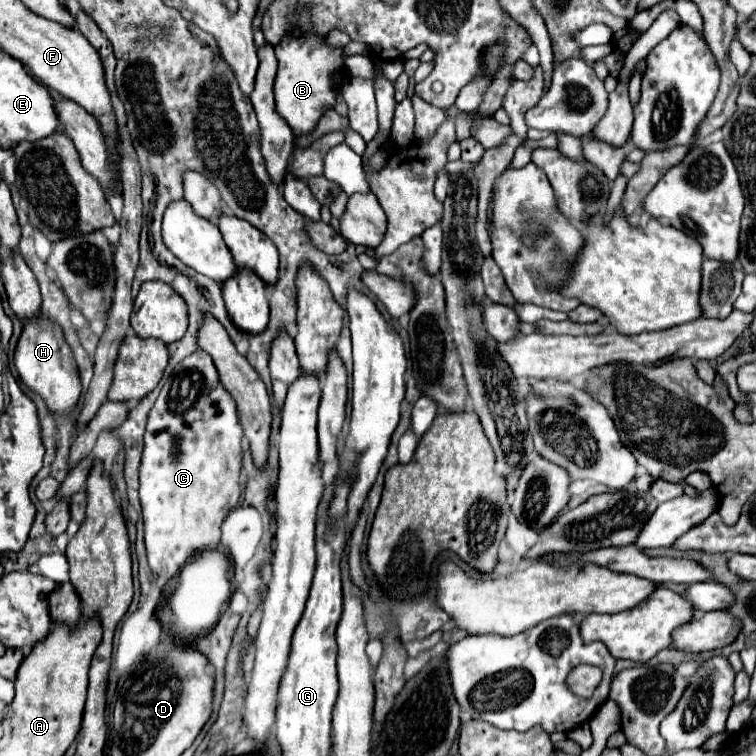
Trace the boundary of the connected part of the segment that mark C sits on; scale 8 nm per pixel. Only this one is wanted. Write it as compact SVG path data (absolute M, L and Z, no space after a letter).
M195 351L179 365L175 365L147 417L145 449L139 475L139 497L145 523L147 559L151 571L157 577L165 571L167 579L171 579L193 555L217 549L221 537L221 523L227 511L239 503L241 495L241 437L243 429L237 419L235 403L233 399L229 399L227 391L223 391L209 355L205 351Z

